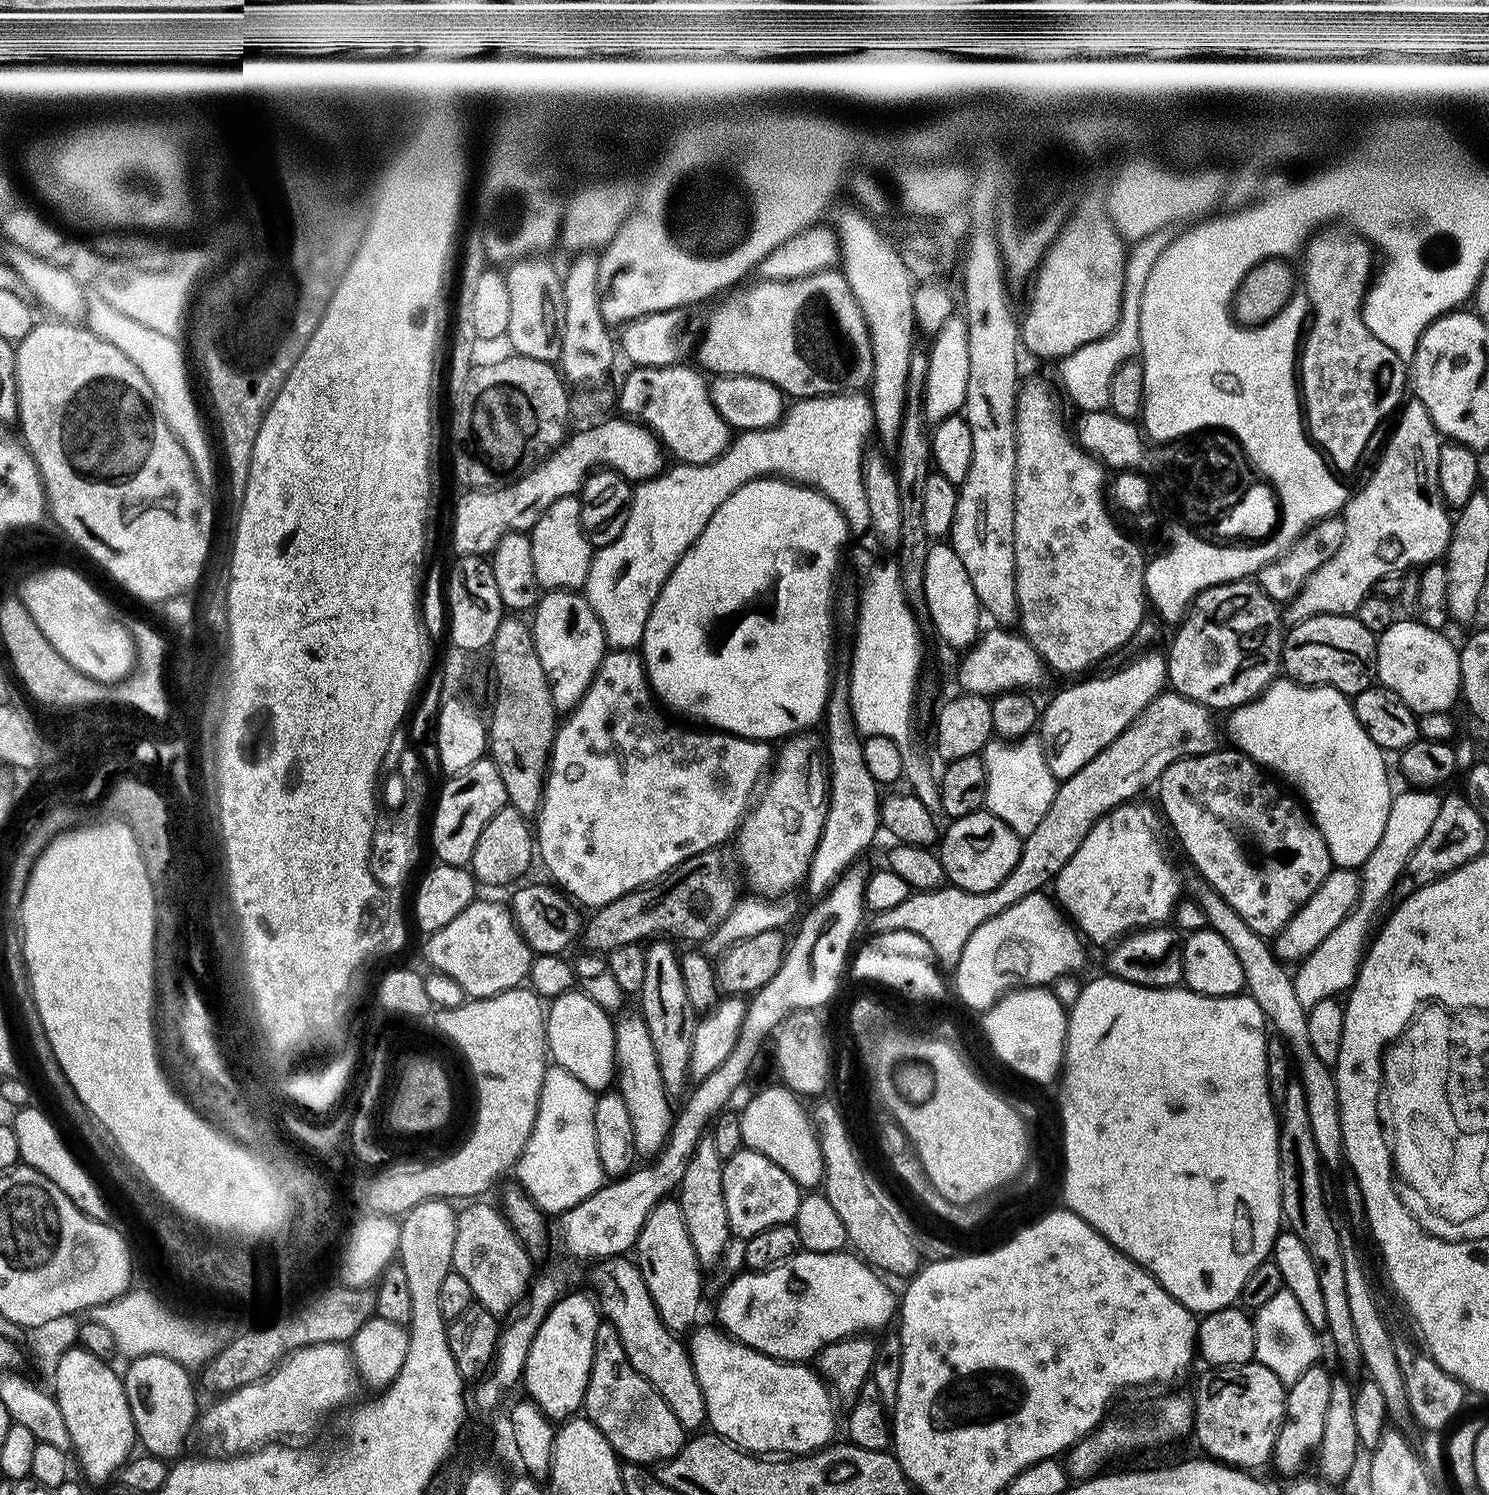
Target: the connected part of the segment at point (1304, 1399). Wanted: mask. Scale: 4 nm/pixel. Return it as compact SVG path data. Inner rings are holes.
M1317 1362L1298 1382L1287 1385L1284 1397L1284 1421L1276 1435L1271 1463L1276 1464L1280 1472L1296 1474L1301 1471L1300 1463L1322 1442L1322 1432L1325 1425L1326 1410L1330 1403L1330 1386L1333 1373L1323 1368L1323 1363Z

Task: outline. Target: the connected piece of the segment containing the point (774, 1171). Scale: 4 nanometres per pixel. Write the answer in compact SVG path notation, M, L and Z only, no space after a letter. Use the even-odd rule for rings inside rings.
M741 1147L730 1159L724 1161L722 1170L722 1199L726 1201L728 1230L737 1241L749 1240L762 1230L770 1230L779 1224L791 1224L798 1214L802 1189L799 1184L770 1158Z

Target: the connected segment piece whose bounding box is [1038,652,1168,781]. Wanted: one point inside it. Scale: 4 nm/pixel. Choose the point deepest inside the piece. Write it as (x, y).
(1081, 720)

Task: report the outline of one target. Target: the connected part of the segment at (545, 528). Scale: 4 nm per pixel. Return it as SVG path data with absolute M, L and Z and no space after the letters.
M576 496L558 498L538 518L538 522L530 529L532 537L532 549L534 550L534 574L538 578L541 589L544 590L580 590L583 589L586 578L590 574L590 562L592 561L592 543L586 538L586 534L580 525L580 501Z

